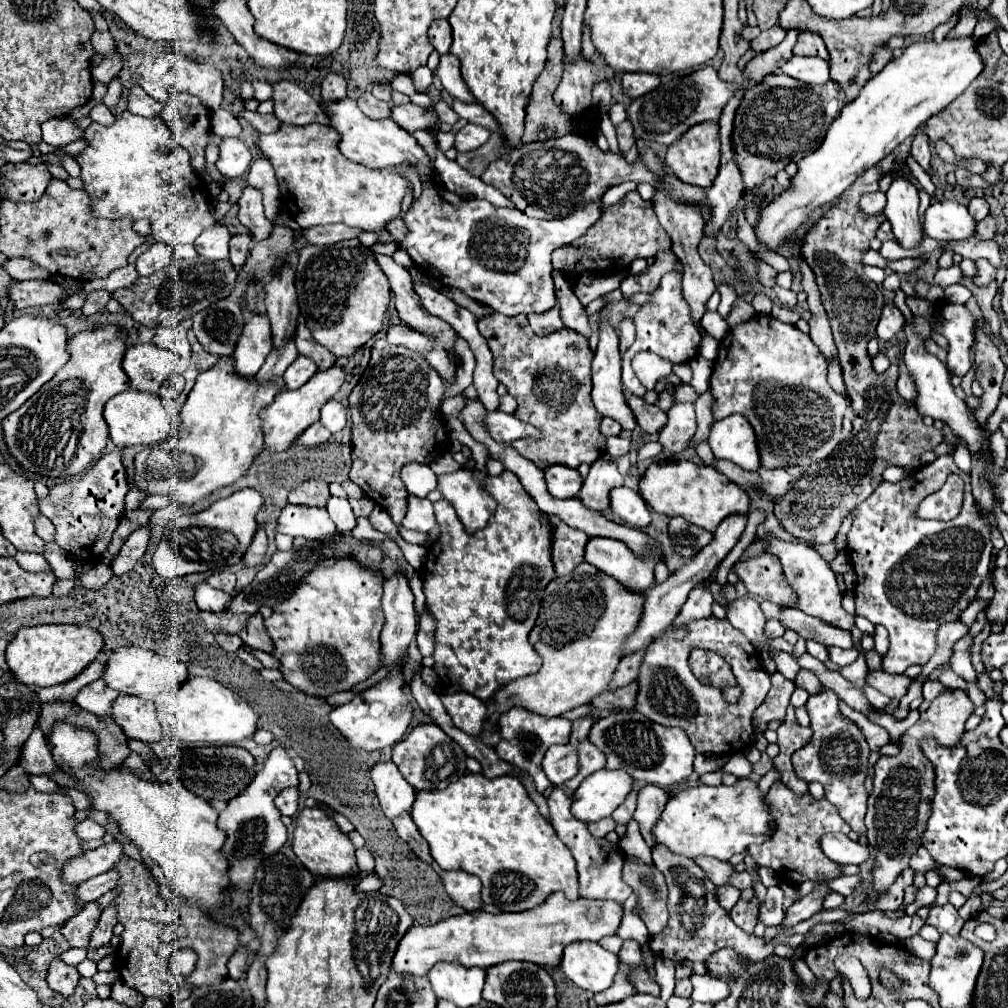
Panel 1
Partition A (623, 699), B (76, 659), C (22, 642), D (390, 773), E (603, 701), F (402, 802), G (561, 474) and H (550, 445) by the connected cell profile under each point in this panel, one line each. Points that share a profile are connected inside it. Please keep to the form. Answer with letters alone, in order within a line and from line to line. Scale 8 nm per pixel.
A E
B C
D F
G
H

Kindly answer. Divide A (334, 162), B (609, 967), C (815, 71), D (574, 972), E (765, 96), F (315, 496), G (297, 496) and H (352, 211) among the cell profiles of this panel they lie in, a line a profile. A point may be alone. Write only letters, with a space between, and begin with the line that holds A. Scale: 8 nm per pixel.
A H
B D
C
E
F G

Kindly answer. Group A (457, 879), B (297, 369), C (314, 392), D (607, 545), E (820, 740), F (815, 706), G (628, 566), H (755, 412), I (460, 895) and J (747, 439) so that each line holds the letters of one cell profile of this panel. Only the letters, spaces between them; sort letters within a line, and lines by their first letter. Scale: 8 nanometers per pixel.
A I
B
C
D G
E F
H
J

